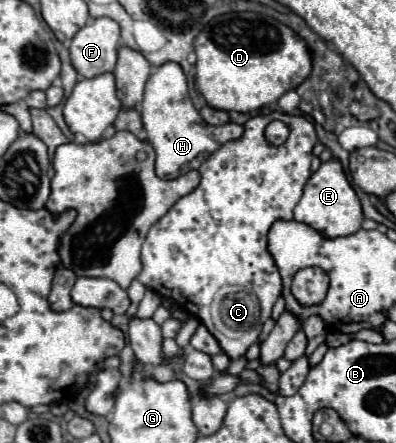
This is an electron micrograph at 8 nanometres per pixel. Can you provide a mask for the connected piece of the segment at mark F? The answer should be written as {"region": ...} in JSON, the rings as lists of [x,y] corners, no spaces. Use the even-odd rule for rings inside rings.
{"region":[[[107,16],[91,18],[71,38],[71,64],[85,78],[111,72],[117,62],[117,46],[119,24]]]}

